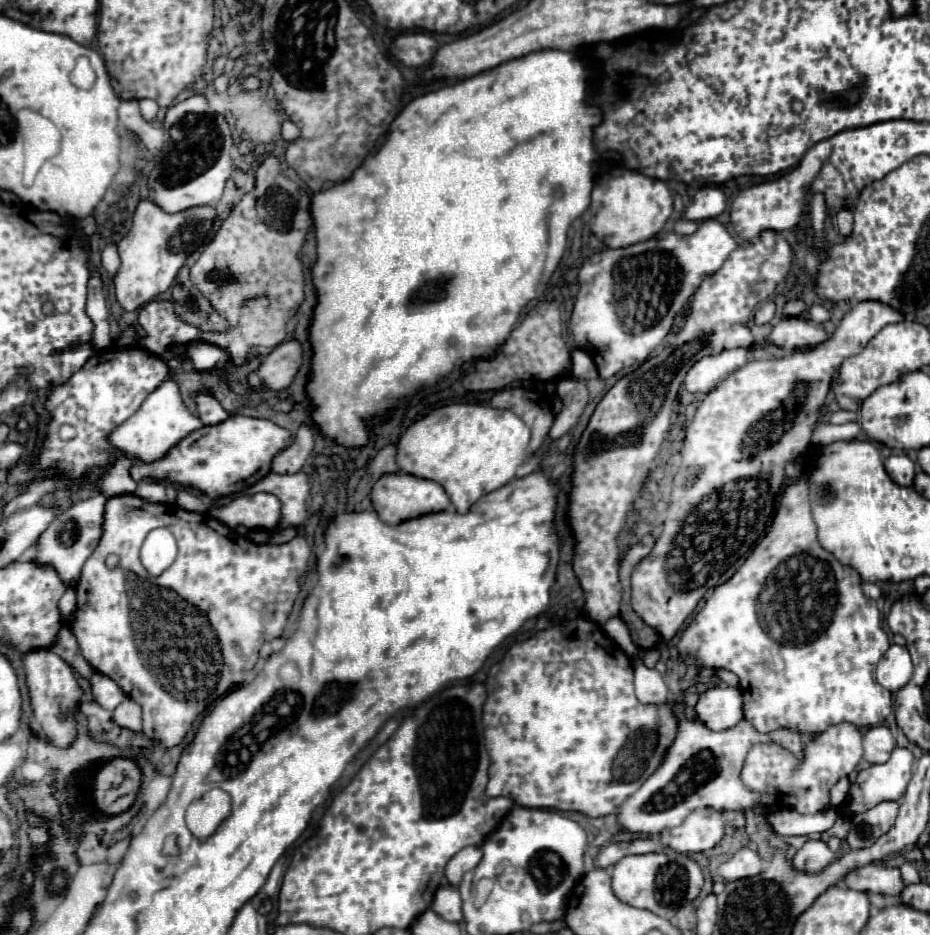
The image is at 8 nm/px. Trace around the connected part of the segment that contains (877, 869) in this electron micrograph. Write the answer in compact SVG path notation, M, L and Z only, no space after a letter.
M870 863L868 867L860 867L848 873L844 883L854 891L864 891L864 893L872 891L888 897L898 897L906 887L906 883L902 881L900 869L884 867L876 863Z

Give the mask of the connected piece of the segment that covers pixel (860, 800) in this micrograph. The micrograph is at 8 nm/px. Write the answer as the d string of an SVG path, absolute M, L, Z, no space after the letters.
M896 747L896 749L892 751L890 759L888 759L884 765L870 765L870 767L866 767L866 769L858 771L856 781L850 785L846 803L838 807L838 813L840 813L842 817L854 817L854 815L858 815L858 813L868 811L870 807L874 807L874 805L880 803L880 801L898 801L898 799L904 795L906 785L908 785L908 781L910 781L912 763L914 763L914 755L912 755L908 749Z

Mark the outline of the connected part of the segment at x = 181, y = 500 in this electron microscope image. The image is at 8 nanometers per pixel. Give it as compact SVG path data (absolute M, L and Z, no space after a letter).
M186 489L178 493L178 505L184 507L186 511L194 511L194 513L206 513L208 511L204 501L200 497L196 497L192 491L186 491Z

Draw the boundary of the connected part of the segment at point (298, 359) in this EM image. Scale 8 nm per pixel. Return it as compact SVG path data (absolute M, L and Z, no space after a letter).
M288 339L266 357L256 373L248 377L248 385L252 389L258 389L262 383L266 383L266 387L272 391L286 389L294 381L302 365L302 357L304 347L296 339Z

